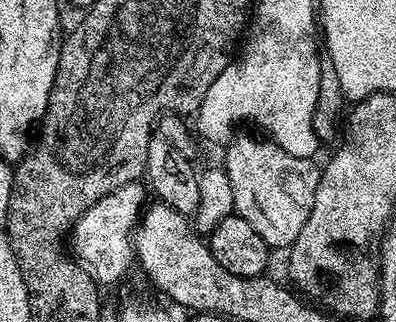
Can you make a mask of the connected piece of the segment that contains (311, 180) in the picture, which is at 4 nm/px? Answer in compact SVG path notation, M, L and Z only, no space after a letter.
M233 136L227 142L224 153L222 168L227 171L230 179L230 187L234 191L234 213L235 216L246 219L258 235L273 250L287 250L298 239L298 231L306 227L306 219L310 219L310 207L314 207L314 191L318 191L318 179L320 169L317 162L311 157L299 157L290 155L290 151L282 151L282 147L271 139L259 141L256 137Z

